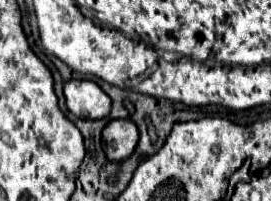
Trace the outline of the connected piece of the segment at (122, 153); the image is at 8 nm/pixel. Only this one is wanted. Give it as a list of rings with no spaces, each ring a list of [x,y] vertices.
[[[113,119],[103,127],[103,151],[109,161],[127,159],[139,141],[137,125],[131,119]]]

